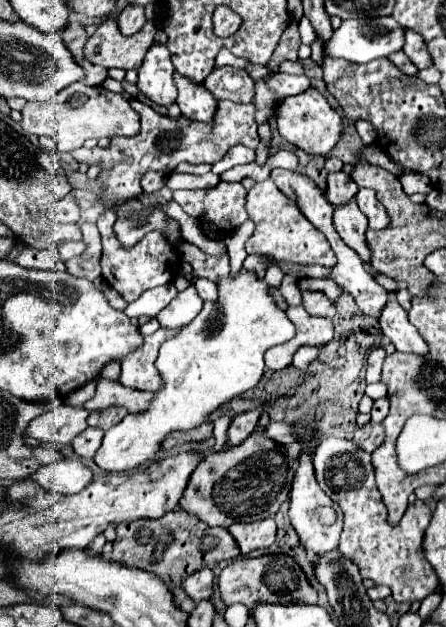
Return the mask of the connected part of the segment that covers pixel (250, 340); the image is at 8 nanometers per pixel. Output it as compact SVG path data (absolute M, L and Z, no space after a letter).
M239 270L237 276L227 276L217 282L219 288L219 300L217 304L203 304L203 310L195 316L195 320L179 332L173 340L167 340L159 348L157 356L157 370L161 374L163 386L155 392L153 400L149 402L147 410L141 414L127 414L117 426L109 428L105 432L103 444L95 454L95 464L105 472L133 472L141 468L145 462L153 460L169 434L173 432L187 432L209 420L209 416L233 400L235 396L241 396L243 392L257 386L265 362L263 354L267 348L275 344L283 344L285 340L291 340L295 336L295 328L291 320L285 316L283 310L279 310L273 304L273 298L267 294L267 284L263 280L257 280L253 272Z

